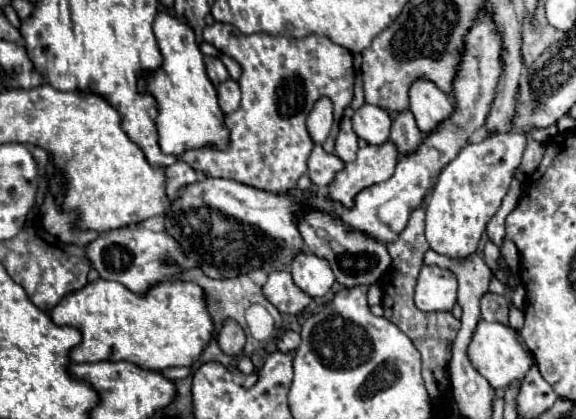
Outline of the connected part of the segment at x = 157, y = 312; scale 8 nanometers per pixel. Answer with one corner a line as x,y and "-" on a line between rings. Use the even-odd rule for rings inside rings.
96,280
82,290
66,296
50,318
58,326
72,326
82,332
82,342
70,358
82,362
124,360
150,370
192,366
208,342
214,338
214,322
206,306
204,290
194,282
158,284
146,296
134,296
126,286

